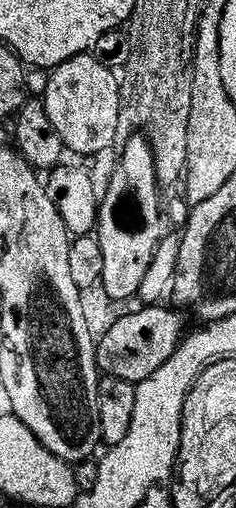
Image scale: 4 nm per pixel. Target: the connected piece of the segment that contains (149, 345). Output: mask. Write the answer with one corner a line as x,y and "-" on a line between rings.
149,304
138,314
125,314
102,338
100,335
96,343
97,369
102,375
136,384
155,376
155,372
171,360
186,330
176,314
178,311
164,310
163,307
161,304

